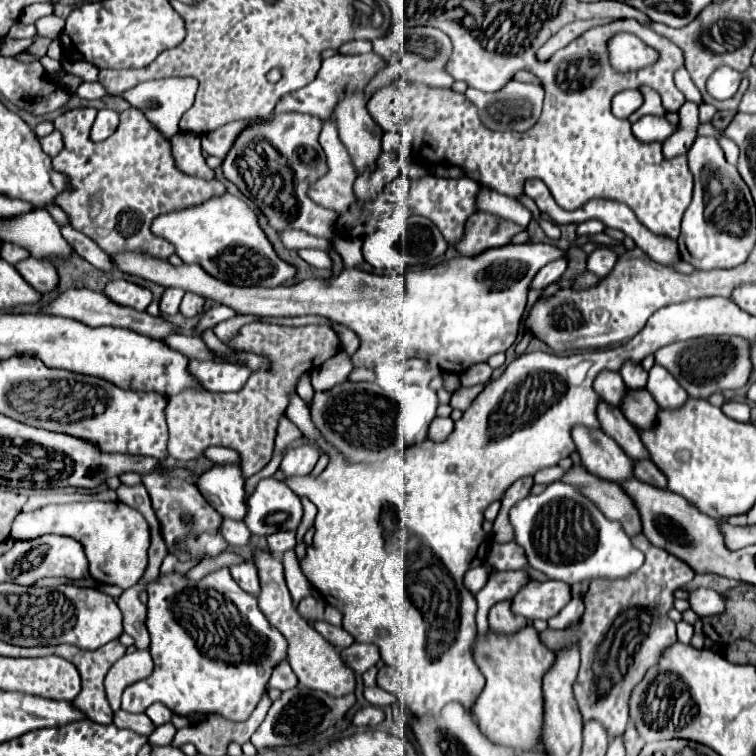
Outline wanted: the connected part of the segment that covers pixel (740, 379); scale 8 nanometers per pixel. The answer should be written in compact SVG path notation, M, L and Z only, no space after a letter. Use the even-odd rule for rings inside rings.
M702 336L686 342L674 342L660 348L654 356L656 362L664 366L678 384L682 384L690 398L708 398L714 392L742 388L752 372L750 344L746 344L742 336Z

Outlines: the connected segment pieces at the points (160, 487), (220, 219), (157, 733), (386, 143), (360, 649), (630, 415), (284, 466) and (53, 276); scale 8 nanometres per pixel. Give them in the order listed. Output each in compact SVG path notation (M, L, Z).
M152 472L142 476L142 484L146 486L152 506L156 510L156 516L162 524L164 540L168 542L168 548L184 558L210 558L226 550L228 542L220 534L222 516L204 500L204 496L198 492L198 488L192 482L172 478L168 474Z
M230 194L212 198L196 208L158 216L152 222L152 232L172 242L182 262L200 264L210 276L234 286L274 288L296 276L296 266L274 252L258 224L258 216L242 200Z
M162 724L162 726L154 728L154 732L148 736L148 742L158 744L158 746L166 746L172 742L174 734L176 734L176 728L172 724Z
M386 132L386 134L382 136L382 150L384 150L384 152L402 152L400 134L396 134L396 132Z
M354 642L352 646L340 650L340 658L356 674L364 674L368 668L376 666L376 662L380 660L380 652L378 652L378 648L374 644Z
M626 388L626 400L622 400L622 412L624 416L638 428L652 428L656 422L656 412L658 412L658 404L654 402L654 398L650 396L648 390L630 390Z
M302 444L302 446L290 448L284 454L280 470L284 472L284 476L304 476L314 470L316 462L318 462L318 450Z
M26 258L18 264L14 264L18 274L40 294L52 292L58 284L58 274L50 260L38 260L38 258Z

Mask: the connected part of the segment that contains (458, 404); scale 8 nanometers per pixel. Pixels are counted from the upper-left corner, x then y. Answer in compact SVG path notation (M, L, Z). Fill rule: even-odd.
M470 386L470 388L458 388L452 396L450 396L450 406L458 408L458 410L466 410L474 398L484 390L484 386Z

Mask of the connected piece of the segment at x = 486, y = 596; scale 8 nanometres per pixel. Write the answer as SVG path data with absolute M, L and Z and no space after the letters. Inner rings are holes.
M524 570L518 572L494 572L488 580L488 584L476 594L478 600L478 634L486 634L488 628L488 610L506 598L512 598L524 584L528 582L528 574Z

